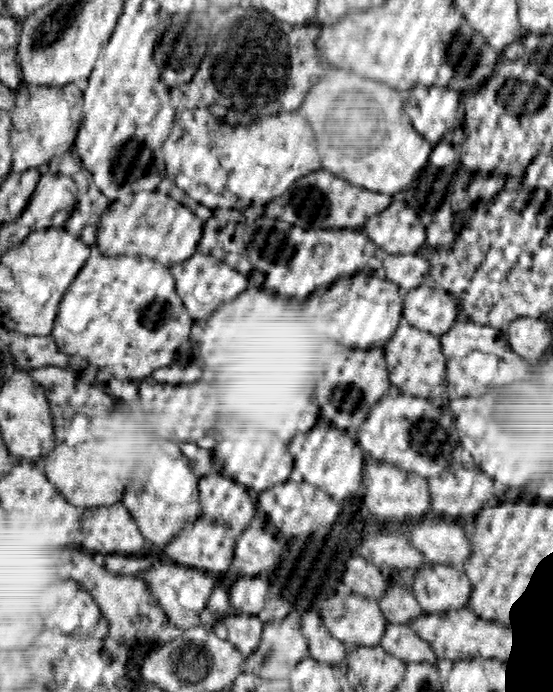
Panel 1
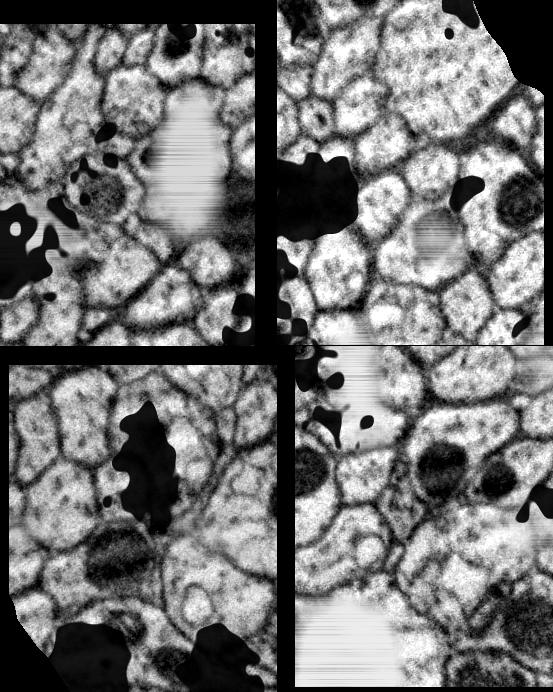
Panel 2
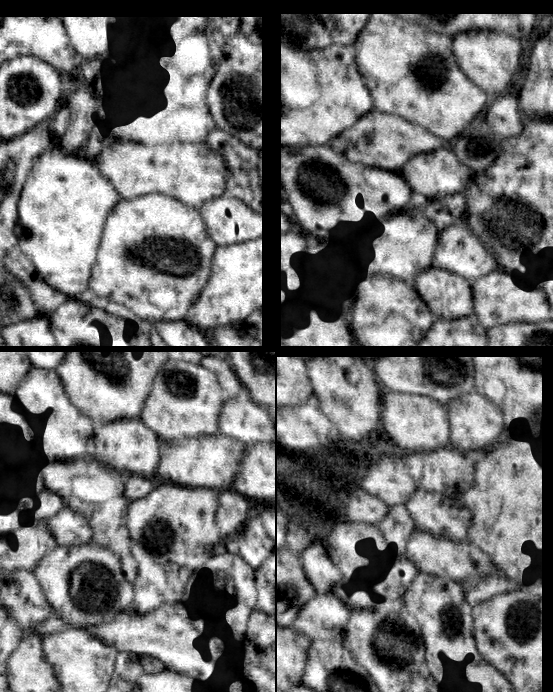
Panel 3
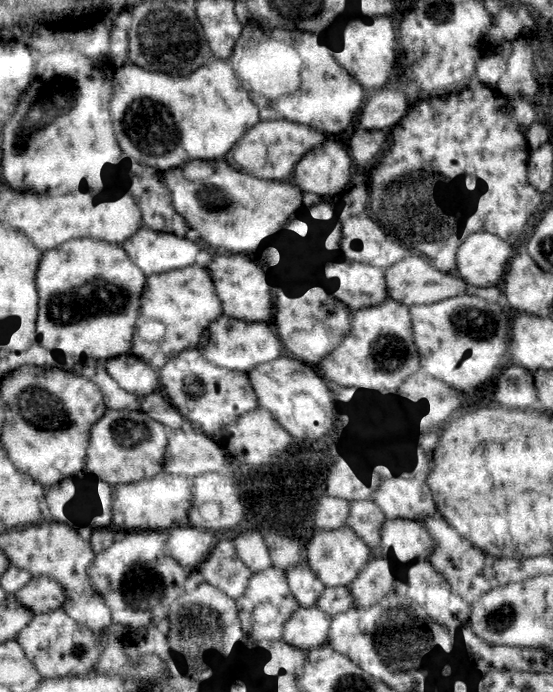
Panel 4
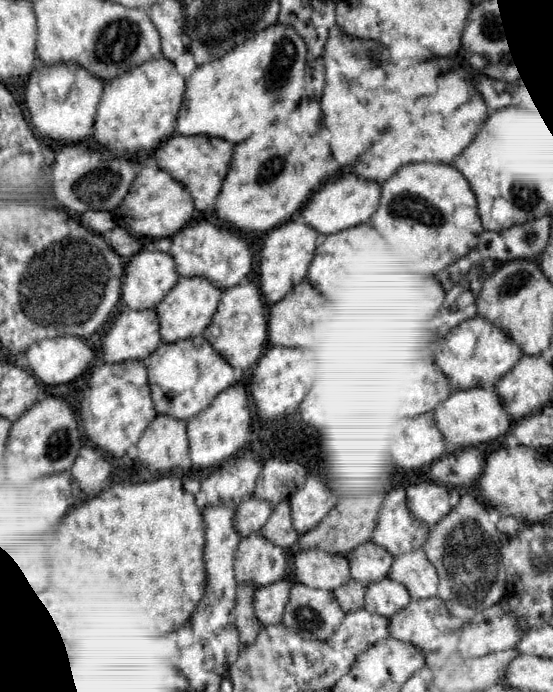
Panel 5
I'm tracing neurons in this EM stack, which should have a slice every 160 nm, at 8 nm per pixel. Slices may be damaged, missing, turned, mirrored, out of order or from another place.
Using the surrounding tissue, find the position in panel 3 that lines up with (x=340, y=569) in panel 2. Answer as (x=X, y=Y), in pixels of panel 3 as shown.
(x=173, y=156)

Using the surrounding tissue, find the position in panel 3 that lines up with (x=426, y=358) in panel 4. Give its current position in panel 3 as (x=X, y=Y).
(x=469, y=367)

